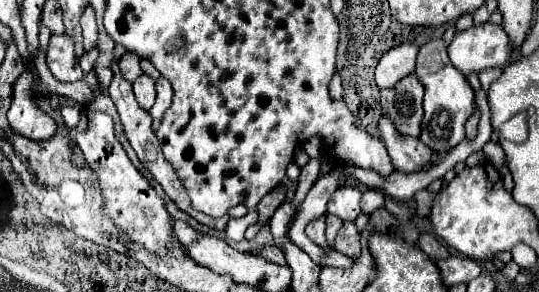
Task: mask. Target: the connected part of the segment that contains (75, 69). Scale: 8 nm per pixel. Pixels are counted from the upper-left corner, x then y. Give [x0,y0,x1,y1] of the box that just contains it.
[47,35,81,83]

